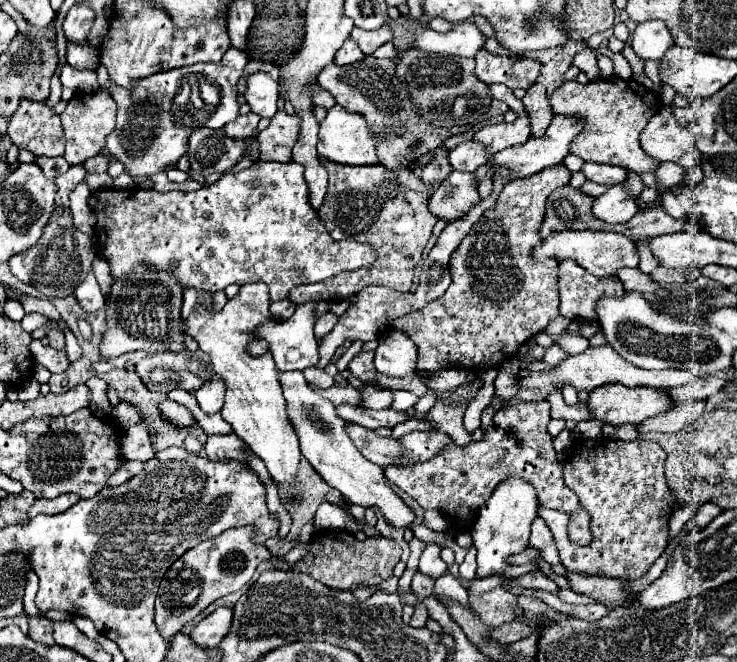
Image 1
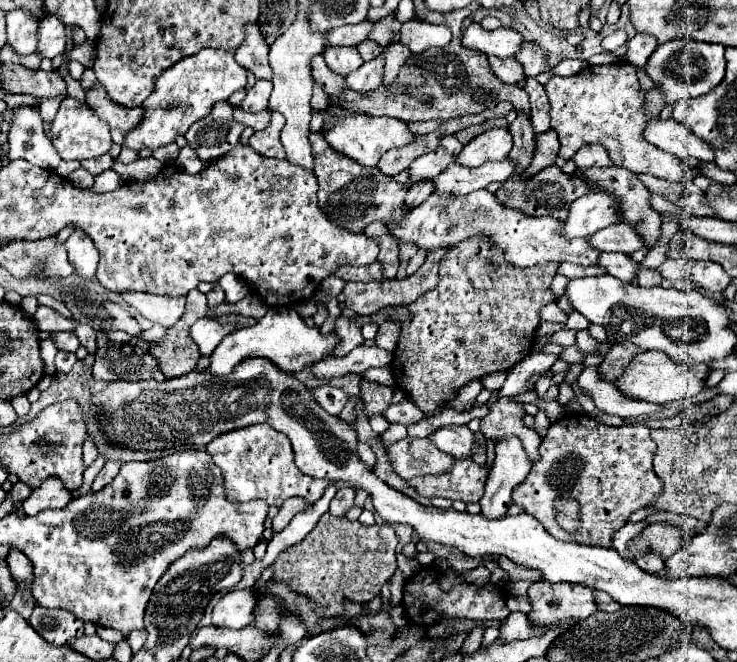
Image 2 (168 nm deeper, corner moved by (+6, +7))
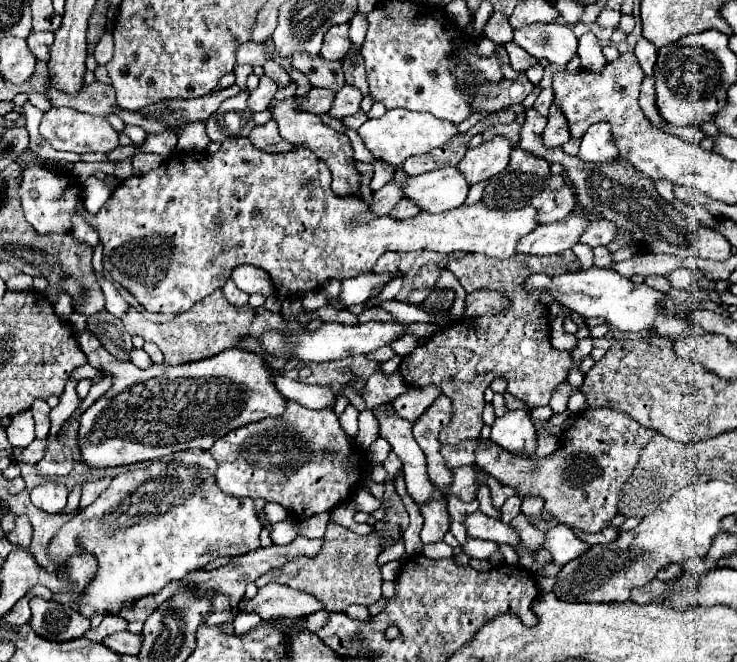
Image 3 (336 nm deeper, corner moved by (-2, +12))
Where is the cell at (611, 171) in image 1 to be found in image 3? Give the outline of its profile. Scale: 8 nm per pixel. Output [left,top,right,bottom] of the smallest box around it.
[578,122,618,164]

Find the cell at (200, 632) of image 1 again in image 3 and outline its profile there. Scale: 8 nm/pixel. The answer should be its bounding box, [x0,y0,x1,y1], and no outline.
[238,584,322,620]

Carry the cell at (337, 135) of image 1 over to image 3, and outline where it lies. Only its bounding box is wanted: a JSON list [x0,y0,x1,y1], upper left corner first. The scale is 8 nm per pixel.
[358,108,458,166]

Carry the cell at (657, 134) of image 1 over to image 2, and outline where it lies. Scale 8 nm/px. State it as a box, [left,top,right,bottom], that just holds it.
[644,117,714,163]

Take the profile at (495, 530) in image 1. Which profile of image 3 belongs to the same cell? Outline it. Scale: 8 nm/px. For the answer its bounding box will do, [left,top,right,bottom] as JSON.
[490,410,536,458]

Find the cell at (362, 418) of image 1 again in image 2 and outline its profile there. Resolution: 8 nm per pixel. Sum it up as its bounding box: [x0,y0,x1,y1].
[384,399,424,425]

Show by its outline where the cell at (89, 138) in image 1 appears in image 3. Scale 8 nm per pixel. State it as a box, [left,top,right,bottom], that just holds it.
[40,108,118,152]

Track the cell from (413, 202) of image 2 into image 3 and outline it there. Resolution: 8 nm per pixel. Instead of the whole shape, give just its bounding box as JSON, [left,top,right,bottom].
[390,200,420,218]

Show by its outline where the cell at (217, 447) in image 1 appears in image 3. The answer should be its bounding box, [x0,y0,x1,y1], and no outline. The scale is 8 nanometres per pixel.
[210,400,362,520]

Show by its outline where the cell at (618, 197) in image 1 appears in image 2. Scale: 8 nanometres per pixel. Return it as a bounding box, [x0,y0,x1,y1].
[560,193,618,239]

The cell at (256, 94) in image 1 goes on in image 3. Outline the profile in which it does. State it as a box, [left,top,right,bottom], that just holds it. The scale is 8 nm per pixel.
[248,76,278,112]

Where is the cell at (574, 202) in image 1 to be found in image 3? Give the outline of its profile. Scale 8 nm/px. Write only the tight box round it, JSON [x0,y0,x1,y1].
[482,146,576,224]

